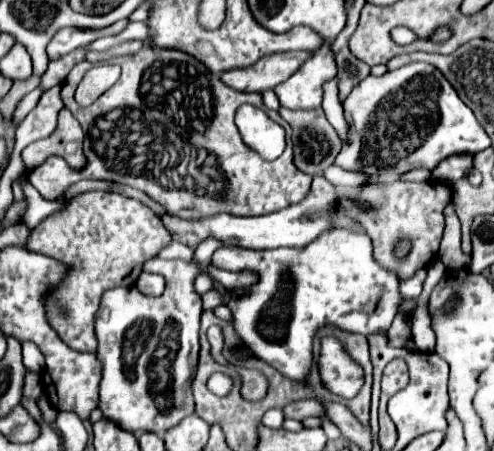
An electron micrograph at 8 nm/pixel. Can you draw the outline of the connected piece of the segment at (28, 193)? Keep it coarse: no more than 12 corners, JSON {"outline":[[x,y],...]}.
{"outline":[[28,182],[22,190],[28,202],[23,222],[36,227],[64,200],[42,198]]}

